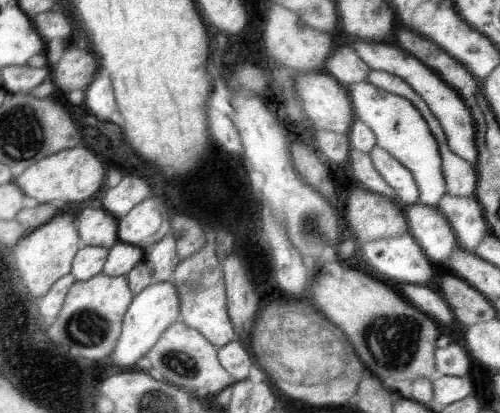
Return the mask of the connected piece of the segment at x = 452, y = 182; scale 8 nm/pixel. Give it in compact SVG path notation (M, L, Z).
M370 70L370 72L366 74L366 82L370 82L370 84L374 84L376 88L382 88L382 90L386 90L386 92L392 92L392 94L402 96L402 98L406 98L406 100L412 102L412 106L414 106L414 108L422 114L422 118L428 122L428 128L430 128L432 136L436 138L436 142L438 142L438 152L440 152L440 158L442 158L442 176L444 176L444 182L446 182L446 194L450 194L450 196L470 196L470 198L472 198L472 196L474 196L474 188L476 188L476 178L478 178L474 164L462 160L460 156L456 156L456 154L448 148L448 140L446 140L446 134L444 134L440 122L438 122L436 116L430 112L428 104L410 88L410 84L406 84L402 78L390 74L390 72L378 72L378 70Z

